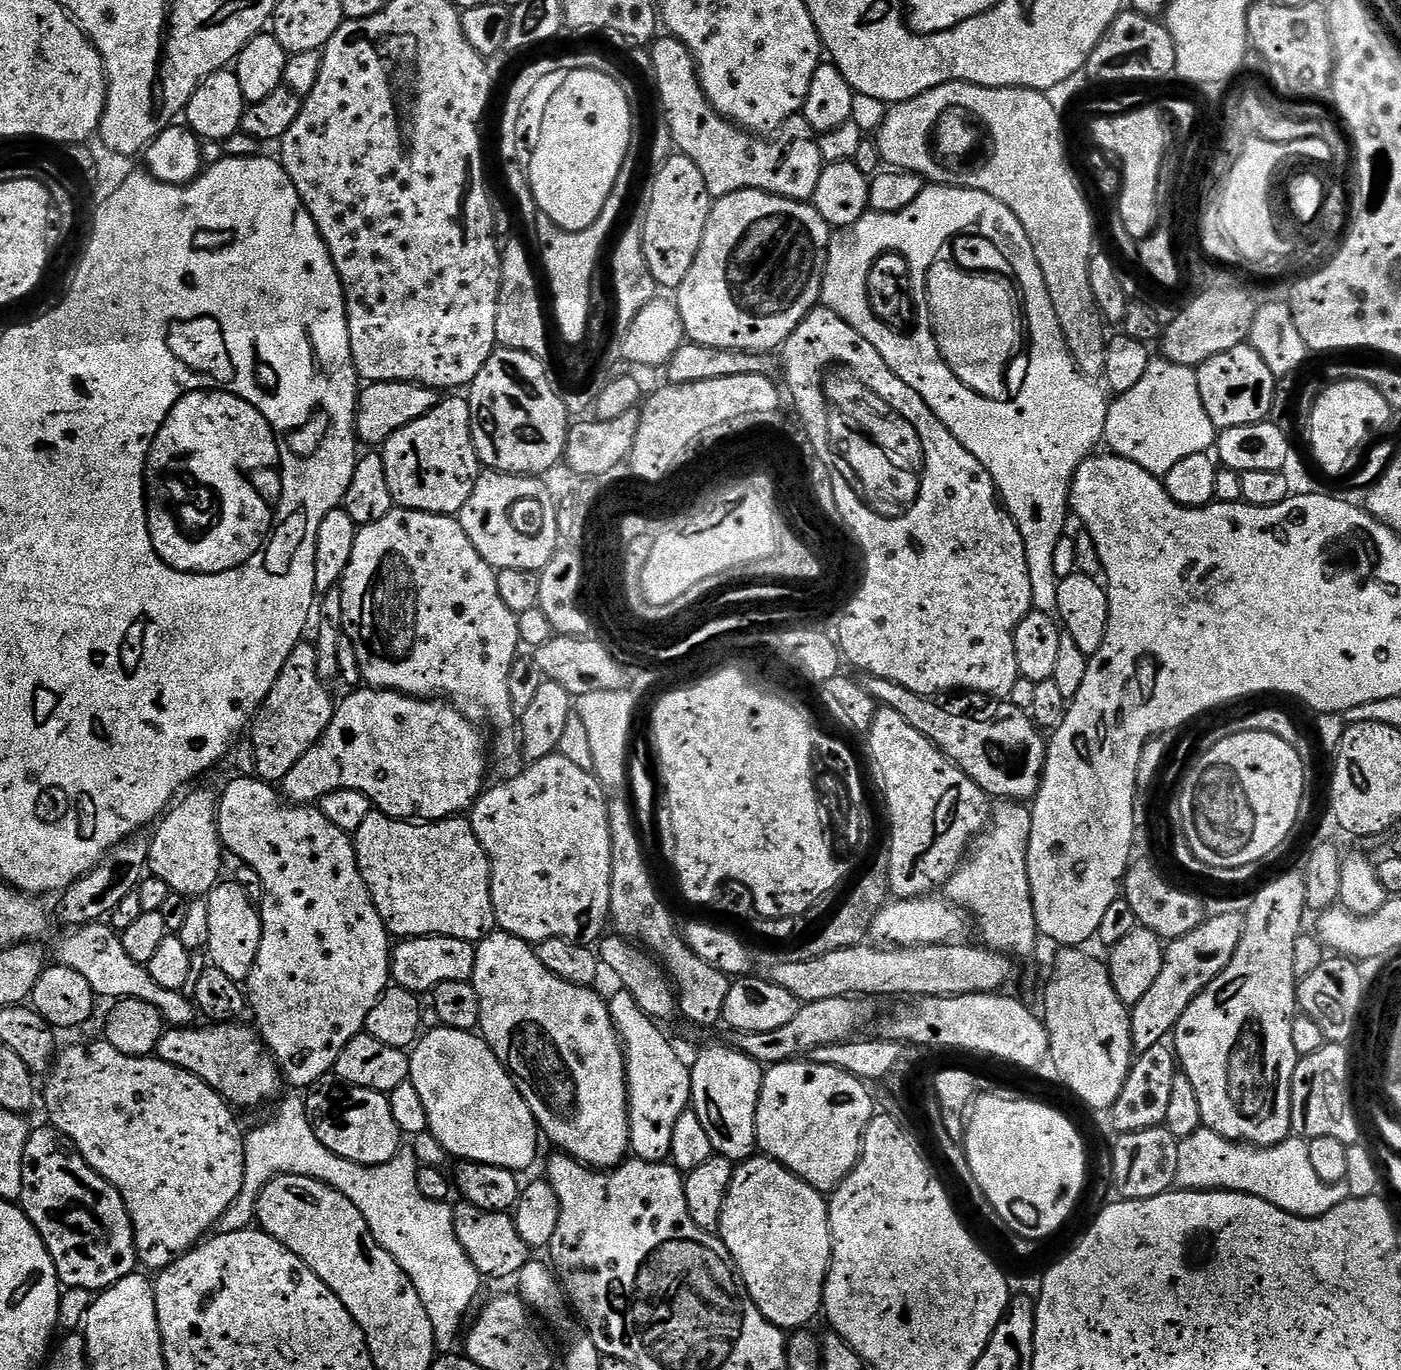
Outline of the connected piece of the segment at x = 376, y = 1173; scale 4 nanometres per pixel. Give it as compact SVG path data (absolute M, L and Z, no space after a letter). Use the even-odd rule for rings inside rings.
M303 1099L286 1101L280 1108L280 1114L269 1124L247 1129L244 1132L242 1190L226 1214L218 1218L215 1235L238 1234L238 1230L253 1227L257 1223L258 1198L274 1177L305 1176L321 1180L326 1186L338 1190L338 1194L350 1198L354 1206L358 1206L362 1218L366 1218L366 1226L370 1226L370 1234L374 1234L382 1250L386 1250L386 1254L390 1254L390 1258L402 1266L406 1278L414 1282L414 1290L418 1290L418 1298L422 1298L422 1306L426 1306L426 1314L430 1314L430 1322L434 1325L437 1353L455 1353L462 1329L473 1311L472 1303L480 1292L482 1277L474 1262L468 1260L466 1250L462 1250L462 1242L458 1242L458 1234L454 1230L453 1205L422 1198L422 1190L418 1190L418 1170L422 1165L415 1156L414 1148L401 1147L400 1153L390 1158L390 1162L378 1166L347 1162L320 1164L320 1156L322 1149L308 1121Z

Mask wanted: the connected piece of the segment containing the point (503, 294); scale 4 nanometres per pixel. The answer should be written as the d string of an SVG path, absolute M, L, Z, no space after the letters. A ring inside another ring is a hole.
M508 238L503 241L500 253L500 301L496 319L496 343L499 347L525 352L534 357L544 355L544 331L540 323L540 309L536 303L535 285L528 271L526 254L529 245Z

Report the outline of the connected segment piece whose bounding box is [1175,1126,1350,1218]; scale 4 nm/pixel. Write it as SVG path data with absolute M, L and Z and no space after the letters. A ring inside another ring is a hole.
M1203 1126L1190 1134L1190 1138L1180 1141L1175 1187L1185 1192L1250 1194L1265 1199L1270 1202L1270 1206L1278 1206L1278 1210L1286 1210L1286 1214L1302 1218L1318 1218L1322 1214L1330 1214L1334 1206L1350 1198L1347 1184L1327 1184L1318 1178L1310 1163L1308 1141L1295 1134L1274 1146L1257 1148L1255 1144L1231 1140Z

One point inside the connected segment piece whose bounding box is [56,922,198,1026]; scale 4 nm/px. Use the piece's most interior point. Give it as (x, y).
(95, 950)

